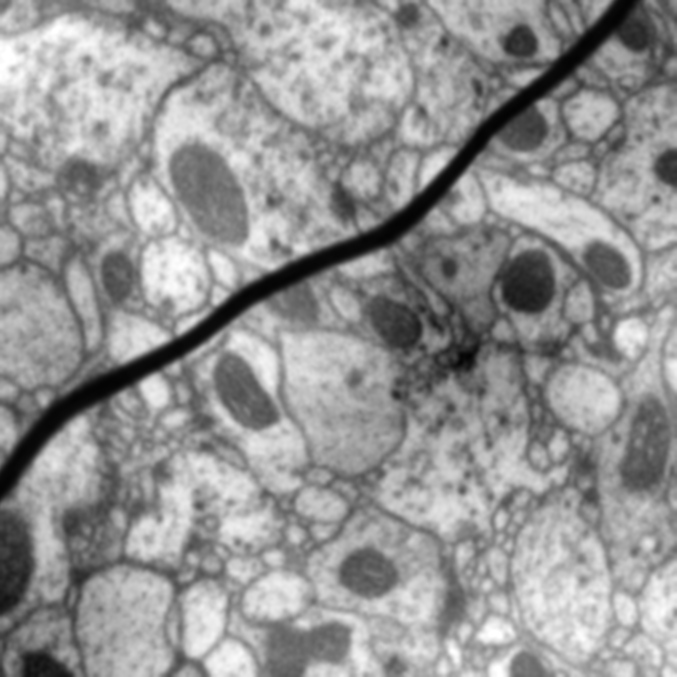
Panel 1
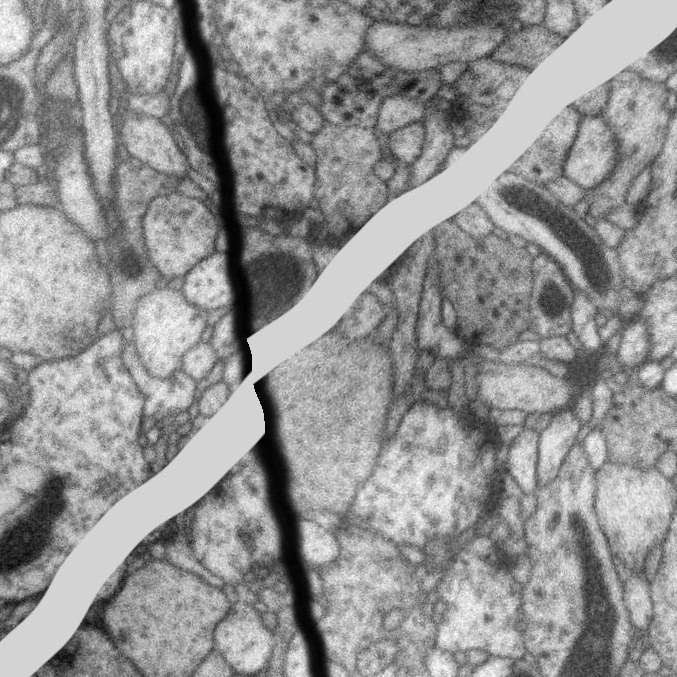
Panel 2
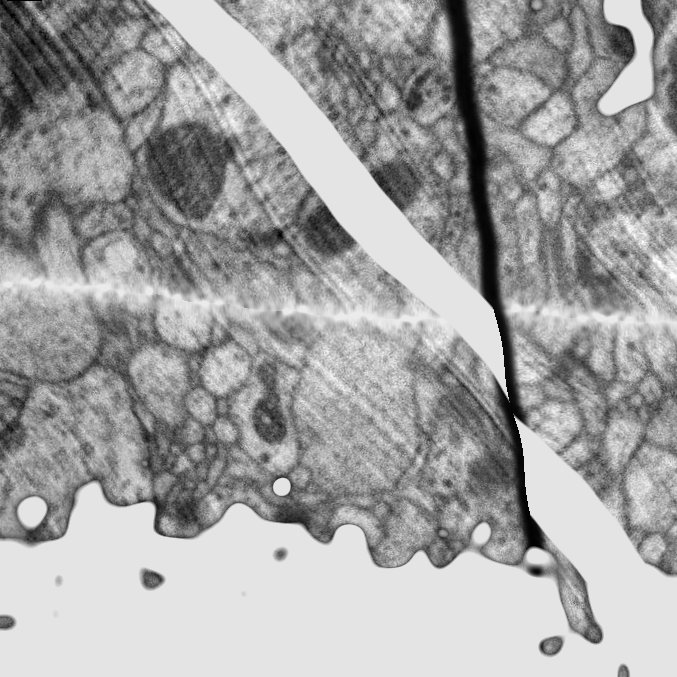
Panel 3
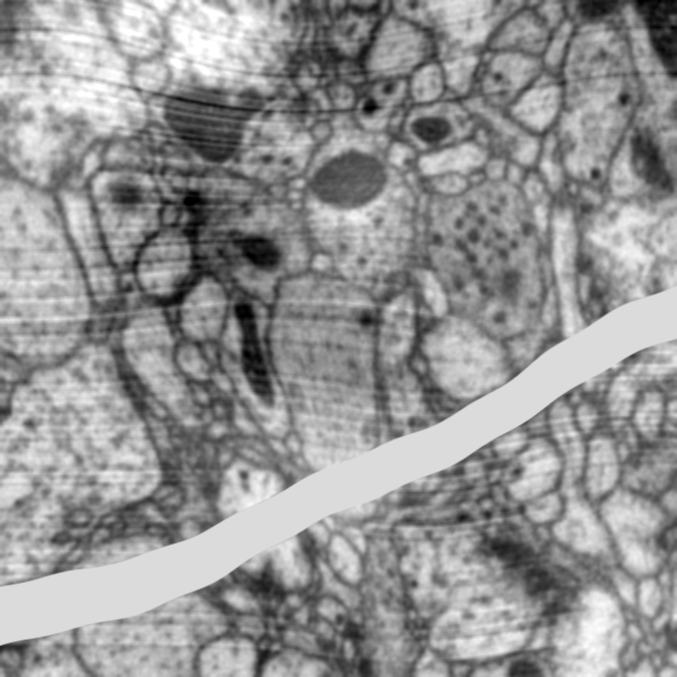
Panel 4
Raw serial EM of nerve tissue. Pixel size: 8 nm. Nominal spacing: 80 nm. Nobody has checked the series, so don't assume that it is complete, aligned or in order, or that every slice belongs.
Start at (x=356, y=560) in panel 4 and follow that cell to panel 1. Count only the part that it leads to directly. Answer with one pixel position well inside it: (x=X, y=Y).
(x=316, y=503)

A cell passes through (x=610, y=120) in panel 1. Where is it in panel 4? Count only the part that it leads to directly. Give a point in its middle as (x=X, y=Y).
(x=537, y=108)

